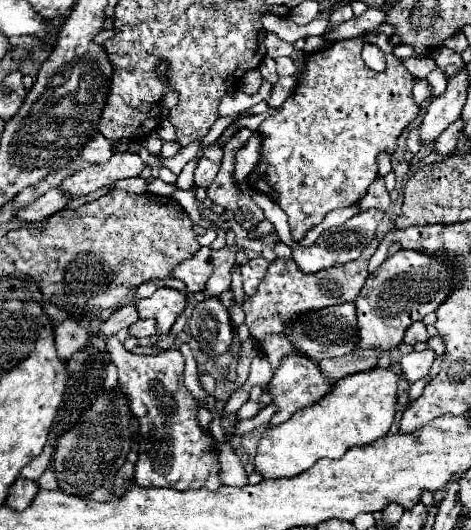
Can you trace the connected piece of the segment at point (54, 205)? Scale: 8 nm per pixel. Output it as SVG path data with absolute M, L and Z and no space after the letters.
M54 187L48 193L40 195L32 205L22 207L16 213L16 217L24 219L24 221L44 221L44 219L52 217L54 213L66 209L70 201L72 201L70 195L64 195L64 191L60 187Z

